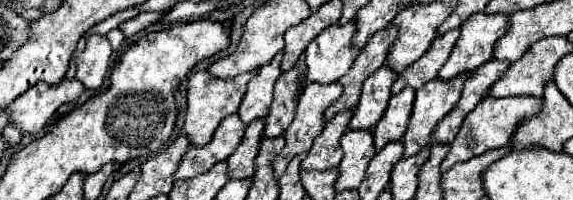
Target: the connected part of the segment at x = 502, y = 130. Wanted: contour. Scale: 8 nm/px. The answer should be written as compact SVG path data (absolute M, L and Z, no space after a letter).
M502 97L502 99L482 99L474 111L470 111L458 131L458 135L454 137L454 141L450 143L450 151L444 157L444 161L440 163L440 171L446 173L446 169L450 169L454 163L466 161L470 157L482 155L490 149L500 149L506 147L510 141L510 133L514 131L514 125L518 121L522 121L522 117L532 117L538 111L540 99L538 97Z

